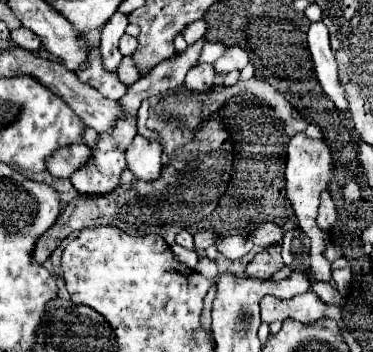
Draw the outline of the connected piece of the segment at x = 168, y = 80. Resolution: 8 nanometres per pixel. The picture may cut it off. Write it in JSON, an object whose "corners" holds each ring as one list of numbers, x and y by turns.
{"corners":[[200,38,198,42,188,46,184,52,174,54,172,58,154,66,146,76,140,76,138,82,128,86,128,92,122,98,122,106,126,106,126,110,130,110,132,114,138,114,140,102,144,98,164,94,168,90,182,86,188,70,198,64,198,58,200,58,204,44,206,44,206,40]]}

